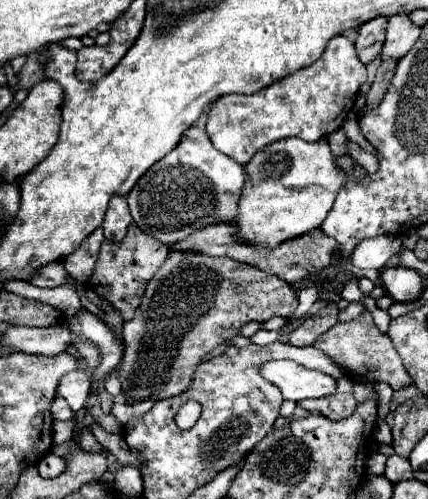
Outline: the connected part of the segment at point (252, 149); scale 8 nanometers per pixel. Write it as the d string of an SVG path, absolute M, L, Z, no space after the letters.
M336 35L316 63L298 69L252 95L226 95L216 99L208 113L208 137L218 151L230 155L242 165L246 165L258 149L282 137L318 141L338 129L338 117L342 127L364 81L366 67L358 59L354 43L344 35Z

